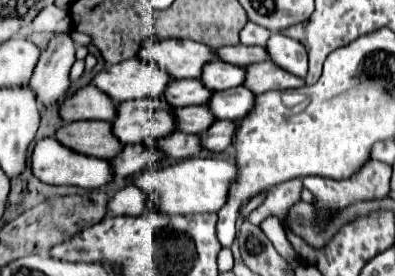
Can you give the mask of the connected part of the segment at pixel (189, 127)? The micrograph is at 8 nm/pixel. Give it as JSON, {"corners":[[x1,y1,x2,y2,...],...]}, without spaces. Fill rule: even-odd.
{"corners":[[183,106,183,108,173,108,173,118,175,118,175,130,185,132,185,134,197,134,203,132,211,126,215,120,211,112,207,112,205,106]]}

